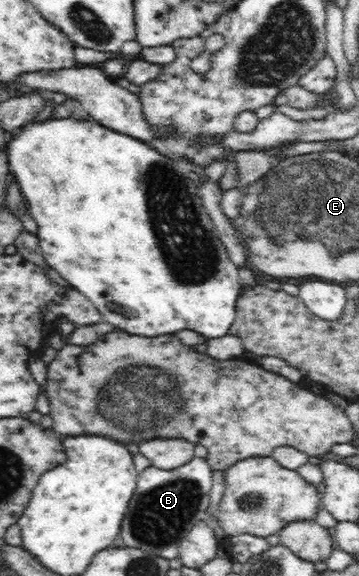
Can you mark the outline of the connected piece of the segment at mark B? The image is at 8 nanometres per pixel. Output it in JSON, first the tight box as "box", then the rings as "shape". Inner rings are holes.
{"box":[120,456,213,560],"shape":[[[195,456],[175,469],[149,466],[139,472],[136,488],[122,521],[120,536],[124,546],[139,548],[168,560],[175,559],[179,555],[179,540],[198,521],[209,519],[209,491],[213,488],[213,471],[205,458]]]}

